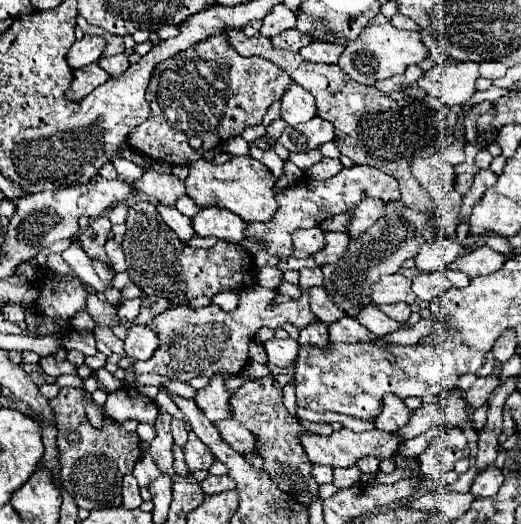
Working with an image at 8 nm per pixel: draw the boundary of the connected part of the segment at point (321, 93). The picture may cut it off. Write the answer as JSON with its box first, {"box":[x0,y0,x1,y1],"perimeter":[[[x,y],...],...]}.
{"box":[229,29,459,213],"perimeter":[[[233,29],[229,33],[229,41],[243,57],[259,55],[275,63],[295,83],[299,83],[315,97],[317,115],[335,125],[335,145],[339,147],[341,155],[353,159],[353,163],[357,165],[371,165],[375,169],[383,169],[387,175],[393,175],[399,181],[409,209],[433,213],[433,201],[429,193],[415,181],[409,165],[421,153],[421,147],[429,153],[429,149],[425,147],[447,147],[451,143],[459,107],[447,107],[431,95],[411,101],[395,101],[389,95],[381,93],[377,87],[365,87],[349,79],[339,65],[309,63],[299,53],[275,49],[263,35],[247,37],[241,29]]]}

